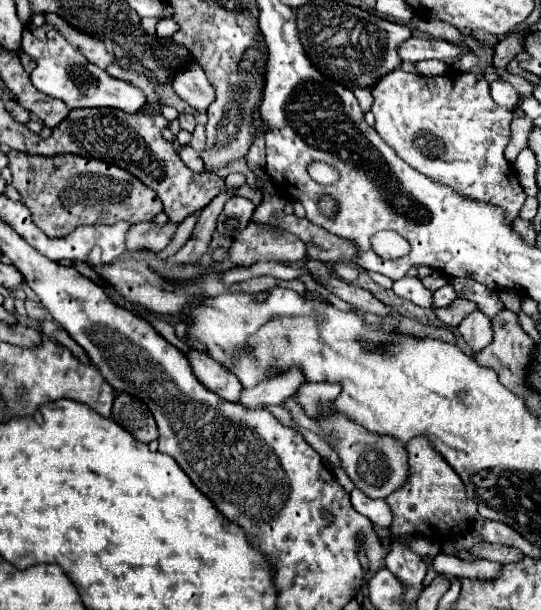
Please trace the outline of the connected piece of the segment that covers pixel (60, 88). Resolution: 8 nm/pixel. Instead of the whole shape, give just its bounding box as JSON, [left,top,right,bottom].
[22,24,148,114]

